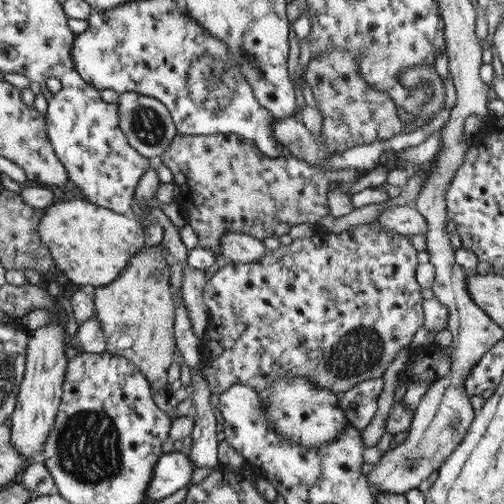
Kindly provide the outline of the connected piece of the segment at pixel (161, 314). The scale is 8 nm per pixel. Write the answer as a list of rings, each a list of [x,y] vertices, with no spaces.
[[[152,246],[132,256],[130,264],[114,282],[93,288],[95,318],[105,337],[105,352],[126,358],[146,378],[153,394],[169,389],[168,370],[176,361],[170,275],[169,262],[162,256],[162,248]]]

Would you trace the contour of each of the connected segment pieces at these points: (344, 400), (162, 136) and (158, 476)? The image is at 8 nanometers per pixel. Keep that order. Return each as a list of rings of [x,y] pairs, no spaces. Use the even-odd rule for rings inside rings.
[[[380,377],[360,382],[342,394],[340,405],[344,407],[348,424],[360,431],[366,428],[378,410],[378,396],[382,390],[384,378]]]
[[[125,92],[119,96],[117,108],[118,118],[120,118],[118,119],[118,126],[126,134],[128,144],[147,159],[151,161],[159,160],[161,154],[166,151],[168,145],[178,133],[166,106],[160,100],[151,96],[136,92]]]
[[[181,451],[162,454],[154,465],[152,479],[146,489],[148,503],[157,503],[184,486],[189,486],[193,472],[194,466],[188,454]]]

